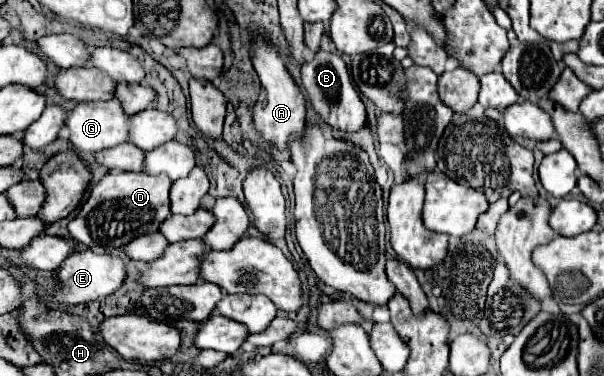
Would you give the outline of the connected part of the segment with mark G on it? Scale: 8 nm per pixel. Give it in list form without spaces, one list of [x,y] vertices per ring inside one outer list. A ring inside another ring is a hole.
[[[117,99],[111,101],[93,101],[93,103],[77,103],[73,111],[69,111],[65,119],[65,129],[69,131],[69,143],[77,153],[95,153],[107,147],[115,147],[127,141],[127,121],[129,115],[123,113]]]

